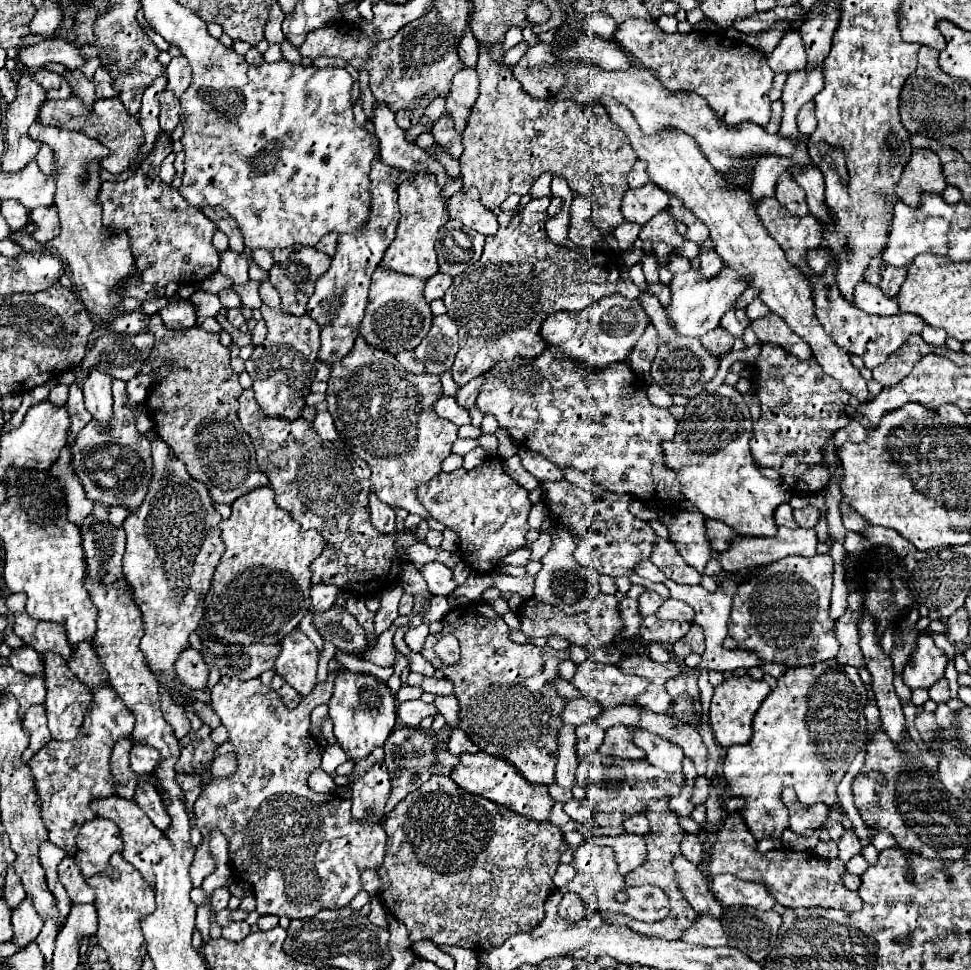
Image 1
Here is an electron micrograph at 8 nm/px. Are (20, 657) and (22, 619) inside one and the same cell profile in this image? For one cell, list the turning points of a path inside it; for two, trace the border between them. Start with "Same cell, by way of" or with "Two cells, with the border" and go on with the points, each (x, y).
Two cells, with the border (24, 645), (29, 645), (32, 649), (35, 649), (35, 652), (39, 655), (40, 661), (45, 662)

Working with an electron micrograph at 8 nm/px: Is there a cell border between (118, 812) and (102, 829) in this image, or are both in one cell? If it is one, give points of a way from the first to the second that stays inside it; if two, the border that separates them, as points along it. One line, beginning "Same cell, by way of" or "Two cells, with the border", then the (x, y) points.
Two cells, with the border (98, 817), (112, 820), (119, 826), (120, 837), (124, 842), (122, 853)

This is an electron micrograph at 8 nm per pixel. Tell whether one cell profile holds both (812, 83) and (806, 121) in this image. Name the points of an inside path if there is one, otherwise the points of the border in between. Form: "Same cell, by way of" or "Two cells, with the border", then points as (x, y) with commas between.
Two cells, with the border (800, 137), (798, 135), (797, 126), (799, 110), (802, 110), (802, 107), (807, 102), (813, 101)

